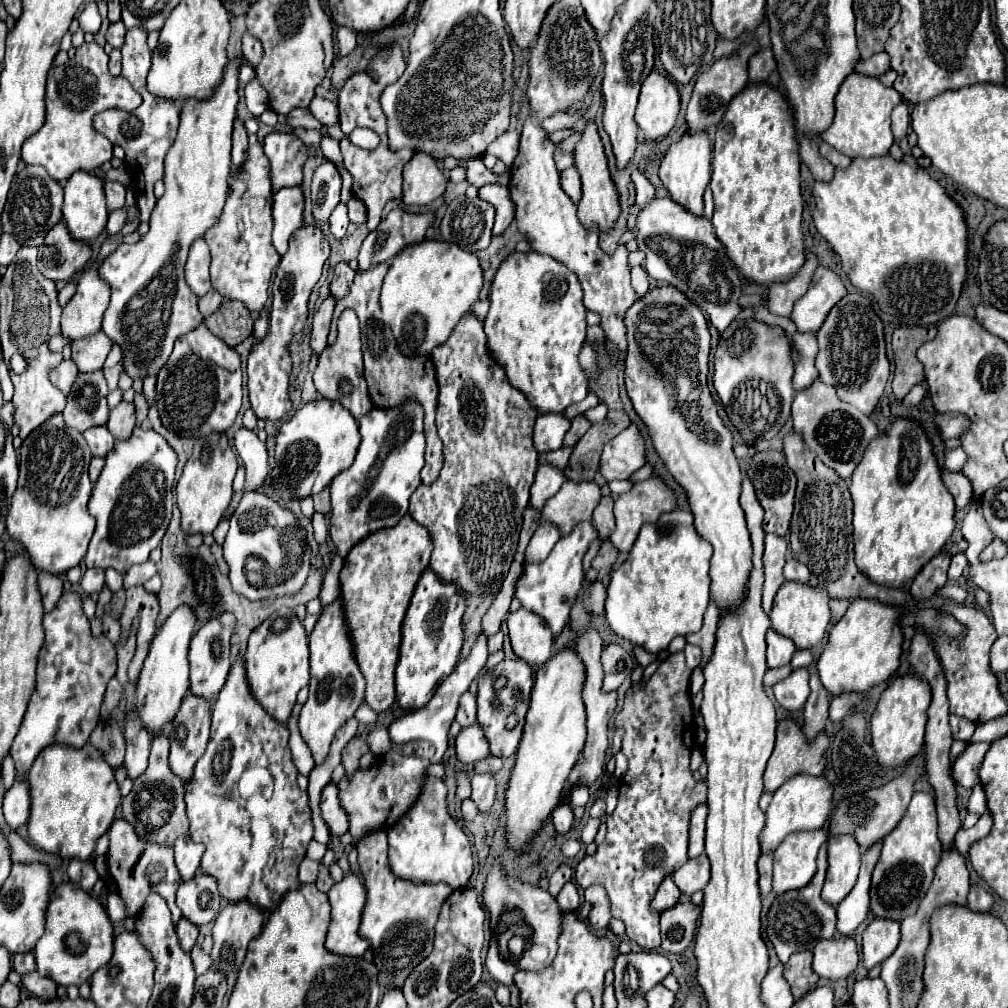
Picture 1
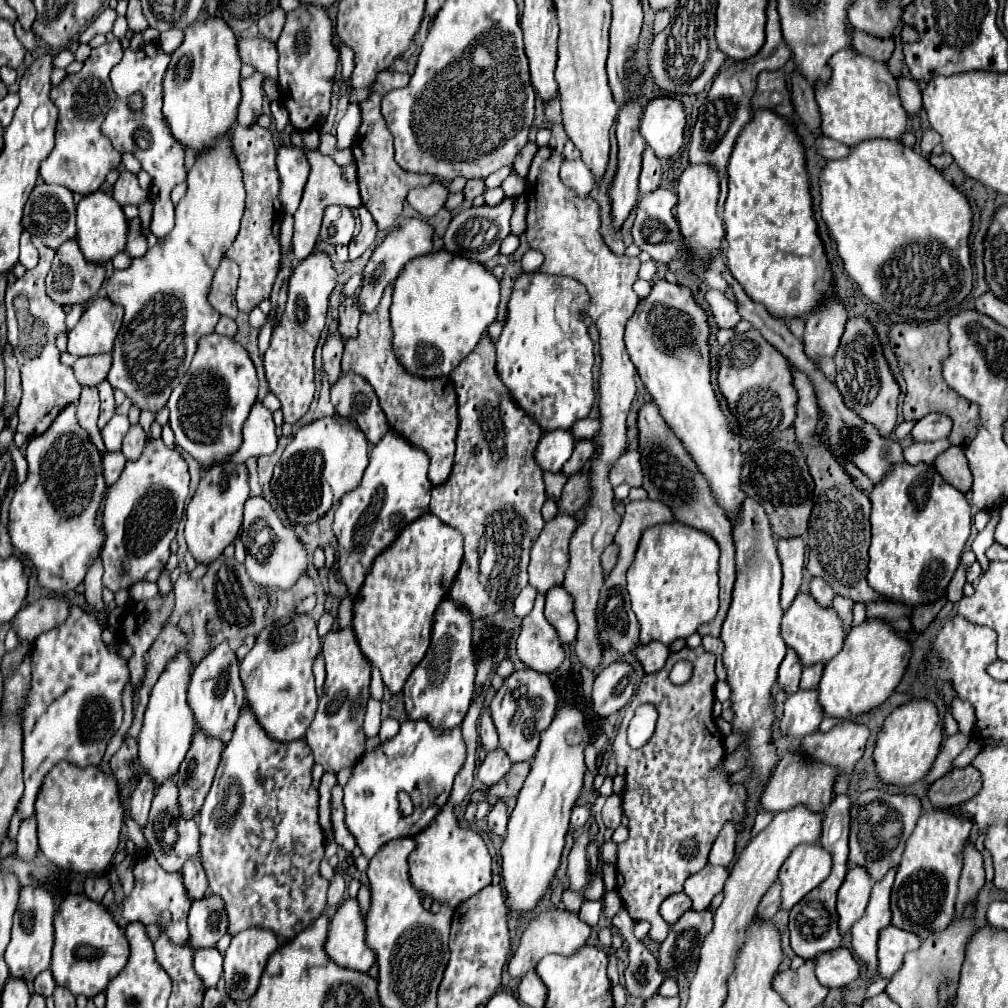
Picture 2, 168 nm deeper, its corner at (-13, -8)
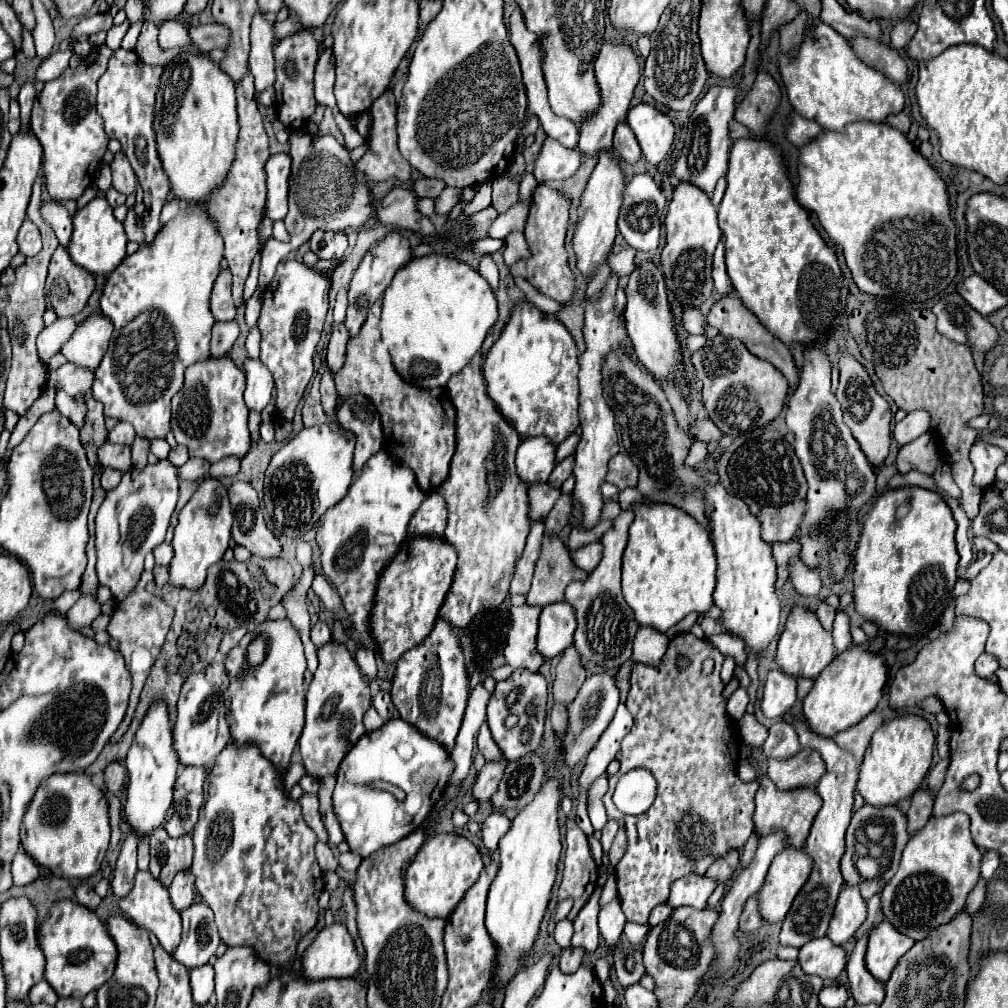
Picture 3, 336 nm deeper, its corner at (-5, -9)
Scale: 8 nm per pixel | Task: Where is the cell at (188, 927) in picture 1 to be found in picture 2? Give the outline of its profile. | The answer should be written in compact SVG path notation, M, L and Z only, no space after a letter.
M212 948L212 950L194 950L194 970L198 978L204 982L204 988L214 988L222 976L222 954Z

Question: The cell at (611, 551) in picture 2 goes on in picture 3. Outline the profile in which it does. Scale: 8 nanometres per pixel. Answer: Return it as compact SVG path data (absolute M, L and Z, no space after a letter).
M596 541L596 543L584 545L582 549L574 551L574 553L572 553L572 559L574 559L574 563L576 563L580 569L584 569L584 571L590 573L590 571L594 571L594 569L598 567L598 563L600 563L600 559L602 559L602 553L604 553L602 543Z

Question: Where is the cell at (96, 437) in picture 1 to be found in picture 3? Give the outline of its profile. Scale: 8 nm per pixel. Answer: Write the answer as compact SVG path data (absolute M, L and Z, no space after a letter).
M116 423L114 429L108 433L108 441L132 445L134 435L136 435L136 433L134 433L134 427L132 427L132 425L128 425L128 423Z

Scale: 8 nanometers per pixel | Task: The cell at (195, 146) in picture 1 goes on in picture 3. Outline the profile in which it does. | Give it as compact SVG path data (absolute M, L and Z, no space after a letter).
M206 203L204 207L182 207L180 215L176 215L176 219L172 219L172 223L168 223L168 227L162 227L162 231L156 235L156 239L148 245L148 247L140 247L134 255L128 255L108 277L102 299L100 299L100 307L102 313L114 323L114 333L112 333L112 343L100 363L100 367L96 369L96 379L92 385L92 395L104 403L104 415L114 417L118 421L126 421L130 423L136 433L144 439L156 439L156 437L164 437L166 431L170 429L170 399L174 393L178 393L178 389L184 383L184 371L196 363L196 361L204 361L210 357L210 329L214 325L214 317L210 313L210 291L214 285L214 279L218 277L220 271L220 261L222 261L222 251L224 251L224 241L220 239L220 235L216 235L216 227L212 227L212 219L208 219L208 209Z

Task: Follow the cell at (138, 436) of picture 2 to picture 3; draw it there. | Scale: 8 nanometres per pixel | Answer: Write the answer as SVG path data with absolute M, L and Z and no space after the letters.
M104 443L98 451L100 455L100 463L104 467L112 467L118 471L130 471L132 463L130 463L130 447L128 445L114 445L114 443Z

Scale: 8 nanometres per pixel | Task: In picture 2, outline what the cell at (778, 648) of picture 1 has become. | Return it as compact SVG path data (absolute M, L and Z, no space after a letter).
M788 648L788 654L782 660L780 670L778 670L778 684L782 686L782 690L786 692L786 696L790 696L790 694L794 694L798 690L800 674L802 674L802 664L796 658L796 654L792 654L792 650Z

